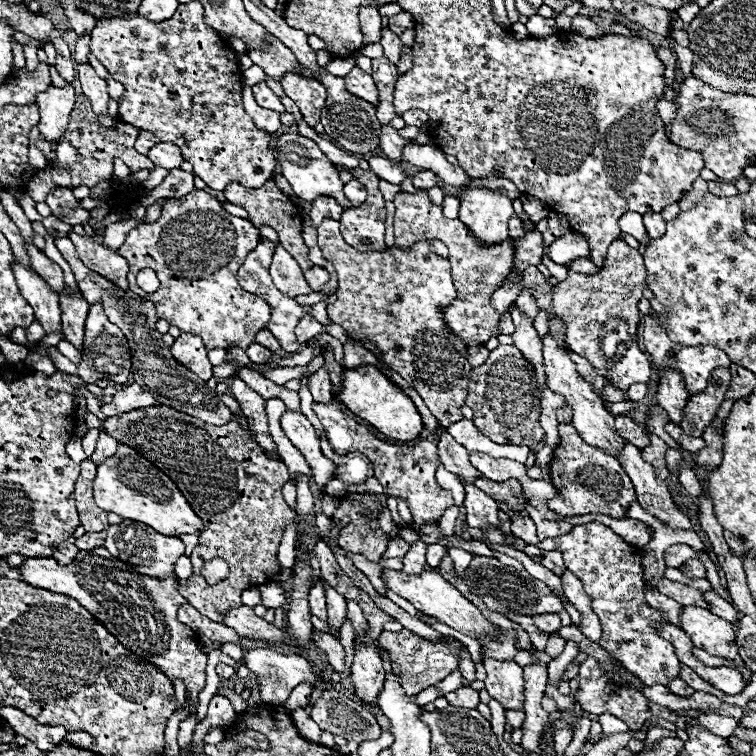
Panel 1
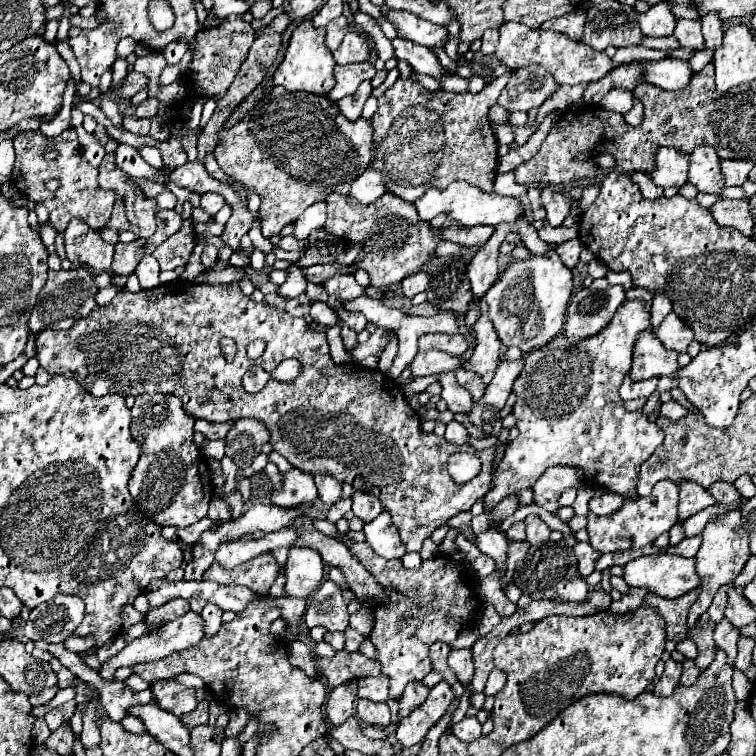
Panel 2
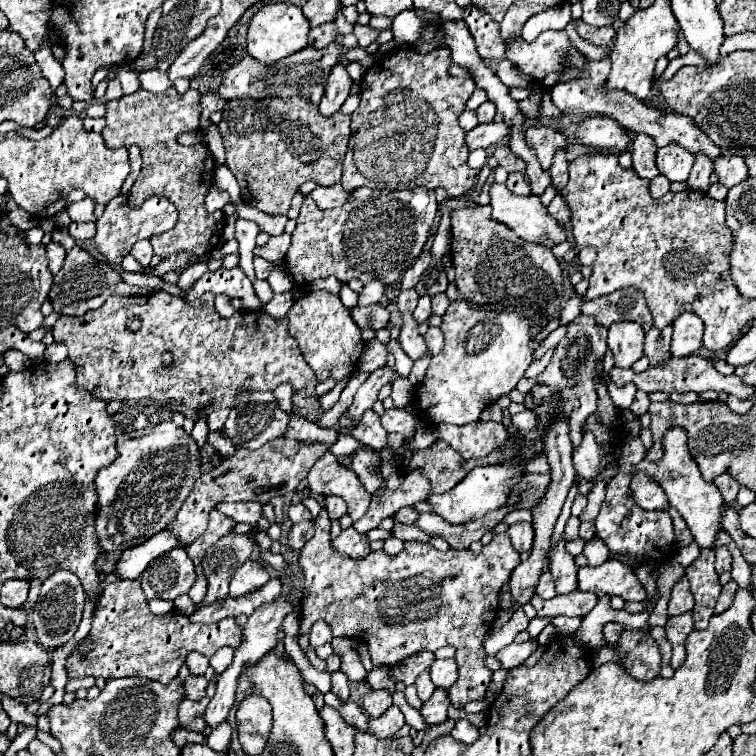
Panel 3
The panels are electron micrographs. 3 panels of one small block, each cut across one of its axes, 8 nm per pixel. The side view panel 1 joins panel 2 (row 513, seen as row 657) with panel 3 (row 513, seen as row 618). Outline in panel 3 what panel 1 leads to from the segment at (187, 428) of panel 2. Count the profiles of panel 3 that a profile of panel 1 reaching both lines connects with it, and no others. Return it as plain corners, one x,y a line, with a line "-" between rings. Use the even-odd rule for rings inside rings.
126,400
120,412
114,414
116,422
116,446
118,458
102,468
96,476
96,492
98,492
98,512
96,512
96,532
100,538
100,546
104,552
124,552
130,546
138,546
146,542
156,532
162,532
172,518
176,518
184,498
188,498
196,478
200,472
200,450
190,434
172,424
172,412
160,402
148,400

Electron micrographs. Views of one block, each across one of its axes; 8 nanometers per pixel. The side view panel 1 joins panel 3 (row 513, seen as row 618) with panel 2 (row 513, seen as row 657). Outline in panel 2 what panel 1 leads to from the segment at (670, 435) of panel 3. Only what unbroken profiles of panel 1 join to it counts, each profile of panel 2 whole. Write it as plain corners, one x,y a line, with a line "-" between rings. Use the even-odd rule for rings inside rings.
730,510
730,512
724,512
724,514
718,514
714,518
710,518
700,536
702,536
702,544
700,544
698,554
696,554
696,570
698,570
698,576
700,576
702,592
700,592
698,600
690,606
690,612
688,612
688,626
690,628
696,624
700,614
708,610
716,590
722,584
732,582
742,572
742,568
744,568
744,564
746,564
746,560
750,556
748,534
742,530
740,512
736,512
736,510

